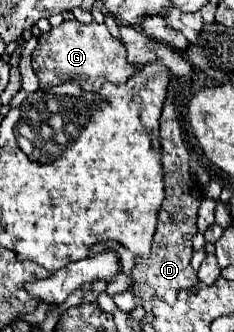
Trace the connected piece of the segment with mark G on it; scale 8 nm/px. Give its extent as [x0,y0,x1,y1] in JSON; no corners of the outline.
[32,20,138,90]

